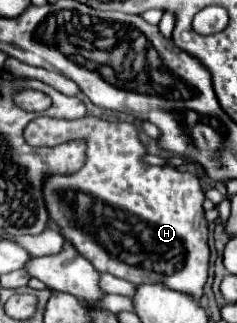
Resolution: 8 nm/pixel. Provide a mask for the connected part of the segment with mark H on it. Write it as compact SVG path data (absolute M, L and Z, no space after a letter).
M92 115L82 119L50 119L36 117L24 129L26 141L32 147L54 147L66 141L86 141L86 163L72 175L46 177L42 195L48 217L60 227L70 245L82 257L86 257L100 273L126 279L130 283L164 283L170 289L190 293L196 299L202 297L202 287L208 279L210 247L208 247L208 223L204 219L204 191L200 179L192 173L182 173L174 167L154 167L144 161L146 145L138 137L138 129L124 121L104 121Z

